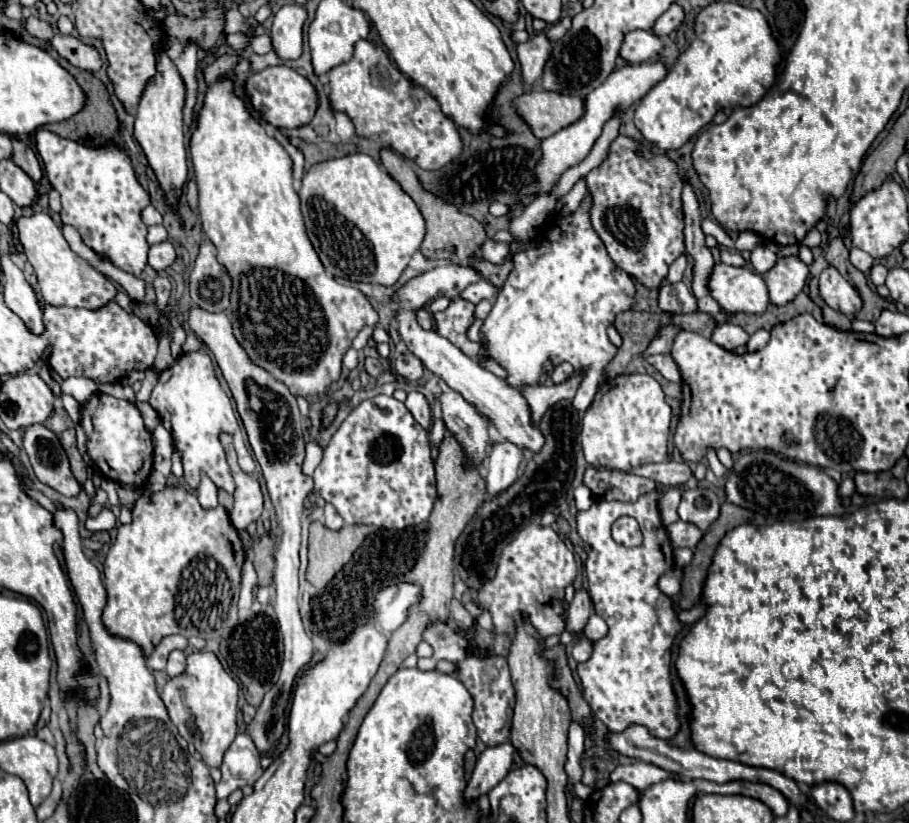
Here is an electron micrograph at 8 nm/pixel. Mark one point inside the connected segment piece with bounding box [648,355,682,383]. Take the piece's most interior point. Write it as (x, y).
(665, 364)

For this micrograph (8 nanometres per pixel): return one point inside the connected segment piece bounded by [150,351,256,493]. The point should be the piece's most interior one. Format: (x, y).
(188, 394)

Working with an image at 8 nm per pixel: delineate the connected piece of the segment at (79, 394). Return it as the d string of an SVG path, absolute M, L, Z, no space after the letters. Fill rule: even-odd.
M68 377L62 381L62 391L72 395L78 403L84 403L92 393L98 393L98 387L92 379L86 377Z

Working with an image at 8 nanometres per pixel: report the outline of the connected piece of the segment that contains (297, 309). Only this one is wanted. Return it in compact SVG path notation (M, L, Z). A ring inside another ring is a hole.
M222 55L218 57L212 65L208 65L204 69L204 77L208 83L208 93L204 99L204 107L198 113L198 125L192 133L192 141L190 141L190 155L192 155L192 165L194 165L194 173L196 173L196 185L198 185L198 193L200 193L200 219L202 219L202 231L206 233L206 237L216 245L218 249L218 261L228 269L228 275L232 277L232 293L230 293L230 321L232 321L232 331L236 341L240 341L242 349L248 353L250 361L254 365L260 365L262 369L266 369L268 373L272 373L272 377L276 377L276 381L288 385L288 389L292 391L294 397L320 397L326 393L326 389L336 383L340 379L340 371L342 371L342 357L344 353L352 347L354 337L360 333L362 327L370 325L374 327L378 323L378 313L376 309L370 305L370 301L366 299L366 295L354 287L344 287L338 281L334 281L330 275L326 275L324 265L318 257L318 253L314 251L308 235L306 235L306 227L304 227L304 219L300 213L300 199L298 193L292 187L292 159L290 155L282 149L282 145L278 141L274 141L272 137L266 135L264 127L260 127L252 115L246 111L244 103L232 93L232 81L222 79L224 75L228 75L234 65L236 65L236 57L234 55Z

